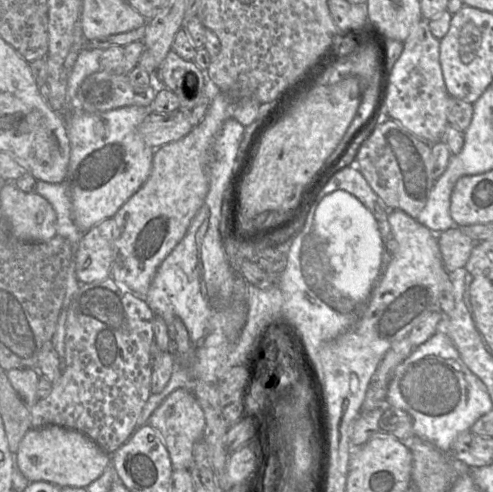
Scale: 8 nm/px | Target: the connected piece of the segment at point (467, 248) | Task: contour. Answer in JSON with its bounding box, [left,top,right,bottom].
[437,226,476,273]

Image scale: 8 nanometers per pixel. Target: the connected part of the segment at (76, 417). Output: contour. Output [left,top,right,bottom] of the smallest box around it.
[30,277,154,454]

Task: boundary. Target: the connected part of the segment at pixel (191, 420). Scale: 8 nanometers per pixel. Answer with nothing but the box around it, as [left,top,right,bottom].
[148,388,205,471]

